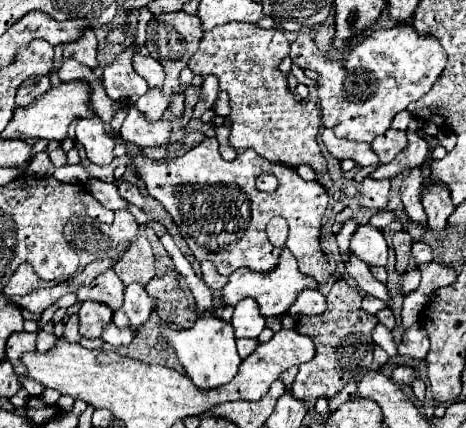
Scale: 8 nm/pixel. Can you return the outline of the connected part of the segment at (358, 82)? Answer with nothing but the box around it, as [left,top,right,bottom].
[289,24,447,142]

